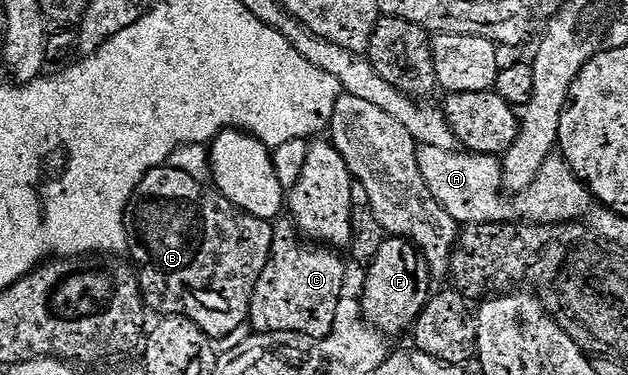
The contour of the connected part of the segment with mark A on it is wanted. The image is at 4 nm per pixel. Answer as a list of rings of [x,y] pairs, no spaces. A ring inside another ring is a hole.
[[[421,145],[418,149],[420,170],[435,199],[452,214],[460,226],[475,224],[504,224],[529,222],[531,224],[561,224],[569,221],[570,204],[591,203],[589,188],[575,176],[561,155],[550,156],[544,162],[536,182],[528,190],[511,198],[502,186],[502,161],[497,156],[484,156],[469,150],[440,150],[440,146]]]

